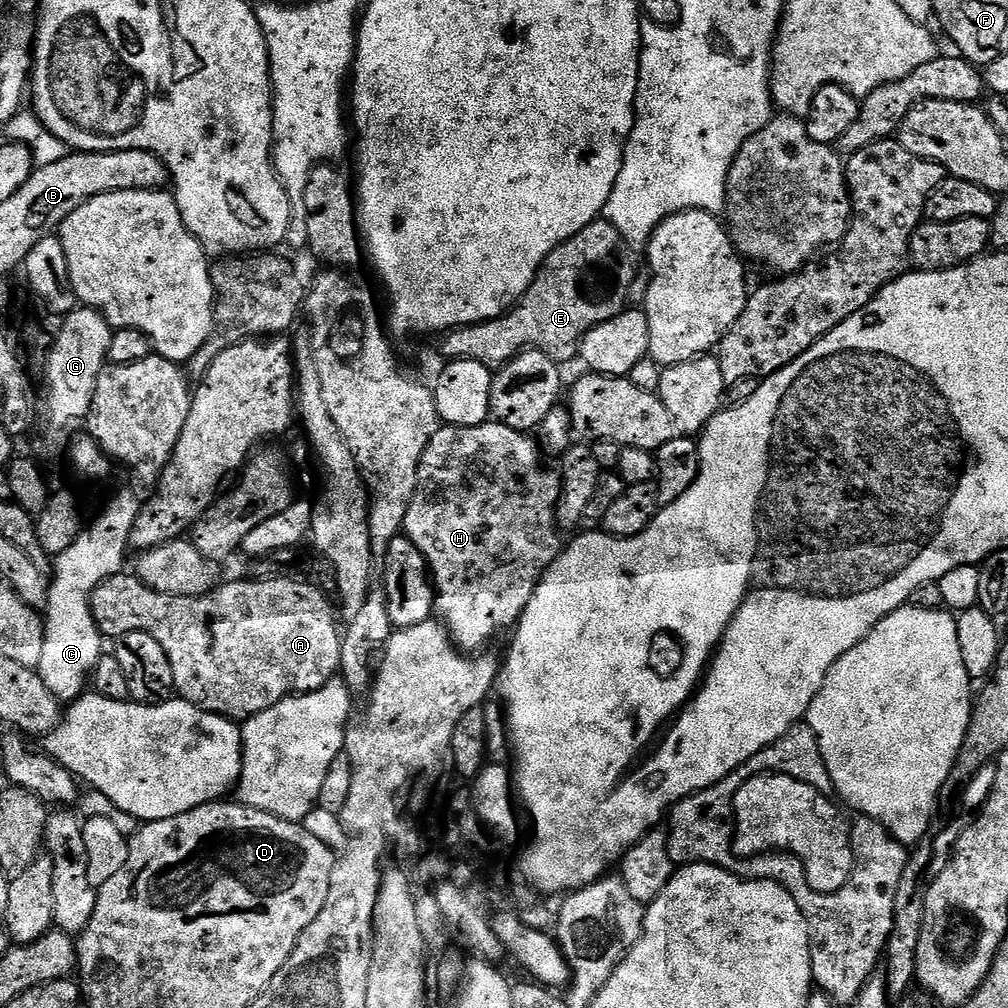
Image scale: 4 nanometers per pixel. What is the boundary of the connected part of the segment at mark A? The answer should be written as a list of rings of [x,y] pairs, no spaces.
[[[134,574],[111,576],[92,592],[92,617],[96,625],[100,627],[100,635],[105,638],[111,638],[111,636],[119,638],[128,632],[145,632],[150,634],[150,638],[158,638],[162,650],[166,650],[166,654],[170,658],[170,668],[174,670],[174,682],[176,683],[175,695],[179,699],[190,702],[207,712],[225,716],[228,720],[243,722],[249,720],[251,716],[262,714],[262,710],[270,710],[270,706],[282,702],[287,696],[295,696],[301,692],[313,692],[326,686],[326,682],[337,679],[340,670],[340,642],[342,639],[341,629],[339,627],[336,629],[337,613],[334,611],[333,601],[332,604],[328,601],[331,599],[317,584],[304,578],[299,578],[300,580],[284,580],[285,578],[247,579],[236,580],[233,584],[221,583],[205,596],[171,596],[146,586]]]

